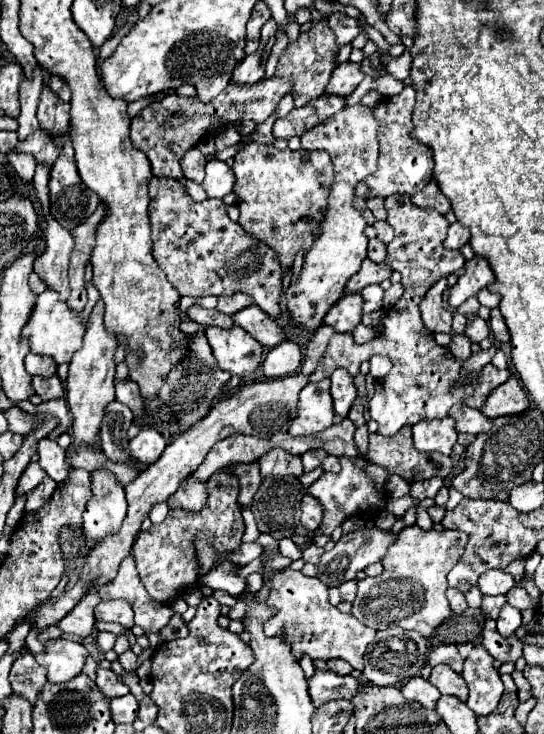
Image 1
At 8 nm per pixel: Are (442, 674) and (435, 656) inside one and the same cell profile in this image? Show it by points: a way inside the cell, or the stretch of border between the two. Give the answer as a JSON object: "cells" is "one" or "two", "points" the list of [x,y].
{"cells":"two","points":[[432,667],[437,666],[438,664],[448,664],[448,666],[450,666],[452,670],[455,670],[458,674],[461,674]]}

